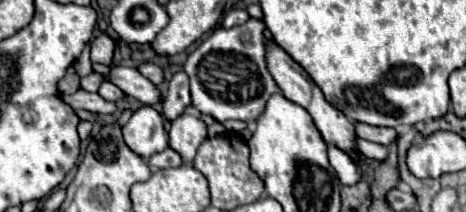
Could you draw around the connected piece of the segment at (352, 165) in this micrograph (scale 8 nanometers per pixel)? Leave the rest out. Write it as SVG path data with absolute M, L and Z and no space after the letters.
M330 145L328 157L330 157L330 165L336 169L342 185L356 185L362 179L362 173L360 173L356 161L346 151L338 149L336 145Z

